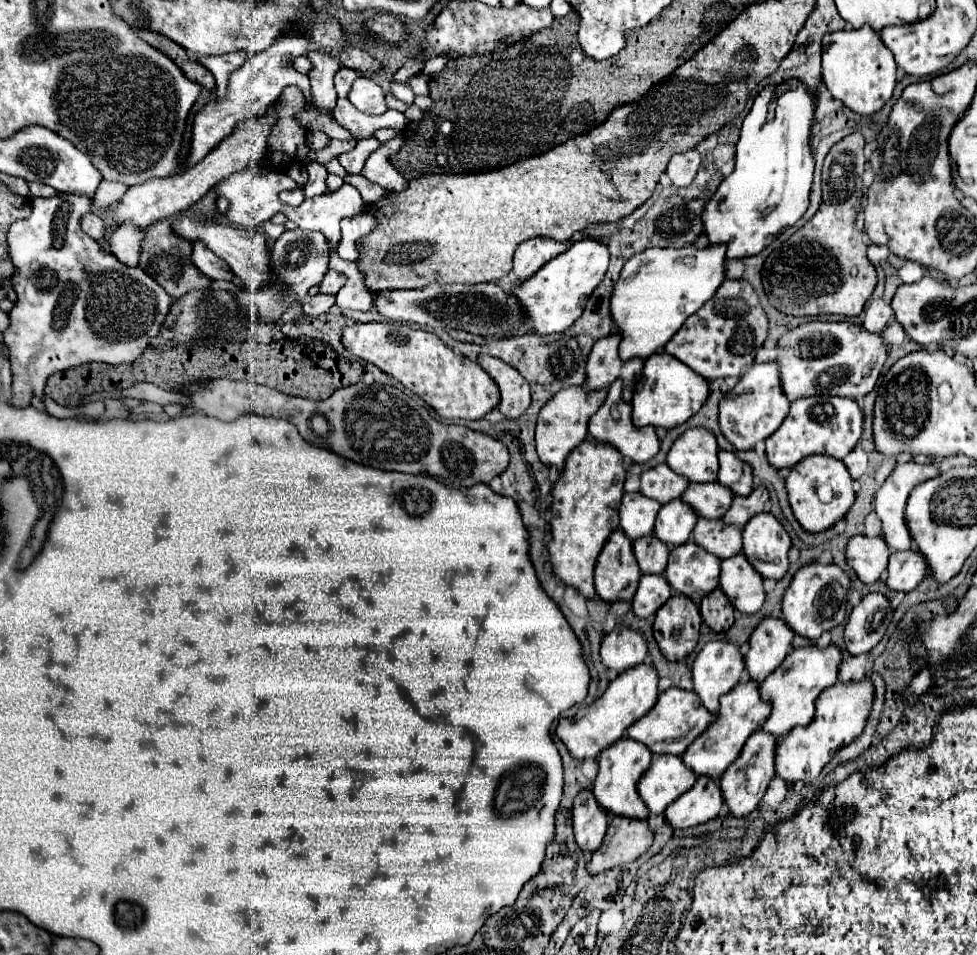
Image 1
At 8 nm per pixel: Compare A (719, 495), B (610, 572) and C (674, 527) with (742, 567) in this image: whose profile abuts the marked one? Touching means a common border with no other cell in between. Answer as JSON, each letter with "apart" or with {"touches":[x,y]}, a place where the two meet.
{"A":"apart","B":"apart","C":"apart"}

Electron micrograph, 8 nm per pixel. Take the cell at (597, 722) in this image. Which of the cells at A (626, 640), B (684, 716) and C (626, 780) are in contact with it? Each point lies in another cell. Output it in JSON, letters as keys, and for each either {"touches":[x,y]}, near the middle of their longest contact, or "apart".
{"A":{"touches":[631,668]},"B":{"touches":[643,715]},"C":{"touches":[610,746]}}

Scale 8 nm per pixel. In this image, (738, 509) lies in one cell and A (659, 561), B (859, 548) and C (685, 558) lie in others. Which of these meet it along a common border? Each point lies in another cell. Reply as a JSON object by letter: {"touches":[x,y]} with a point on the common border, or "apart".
{"A":"apart","B":"apart","C":"apart"}

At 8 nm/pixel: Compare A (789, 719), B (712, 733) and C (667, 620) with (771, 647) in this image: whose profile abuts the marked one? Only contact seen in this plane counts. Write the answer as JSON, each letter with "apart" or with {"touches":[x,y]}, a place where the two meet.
{"A":{"touches":[776,668]},"B":{"touches":[751,680]},"C":"apart"}

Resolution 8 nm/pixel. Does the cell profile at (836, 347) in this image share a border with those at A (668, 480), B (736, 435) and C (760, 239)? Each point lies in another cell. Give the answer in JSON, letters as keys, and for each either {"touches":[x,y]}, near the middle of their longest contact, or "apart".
{"A":"apart","B":{"touches":[780,382]},"C":"apart"}

